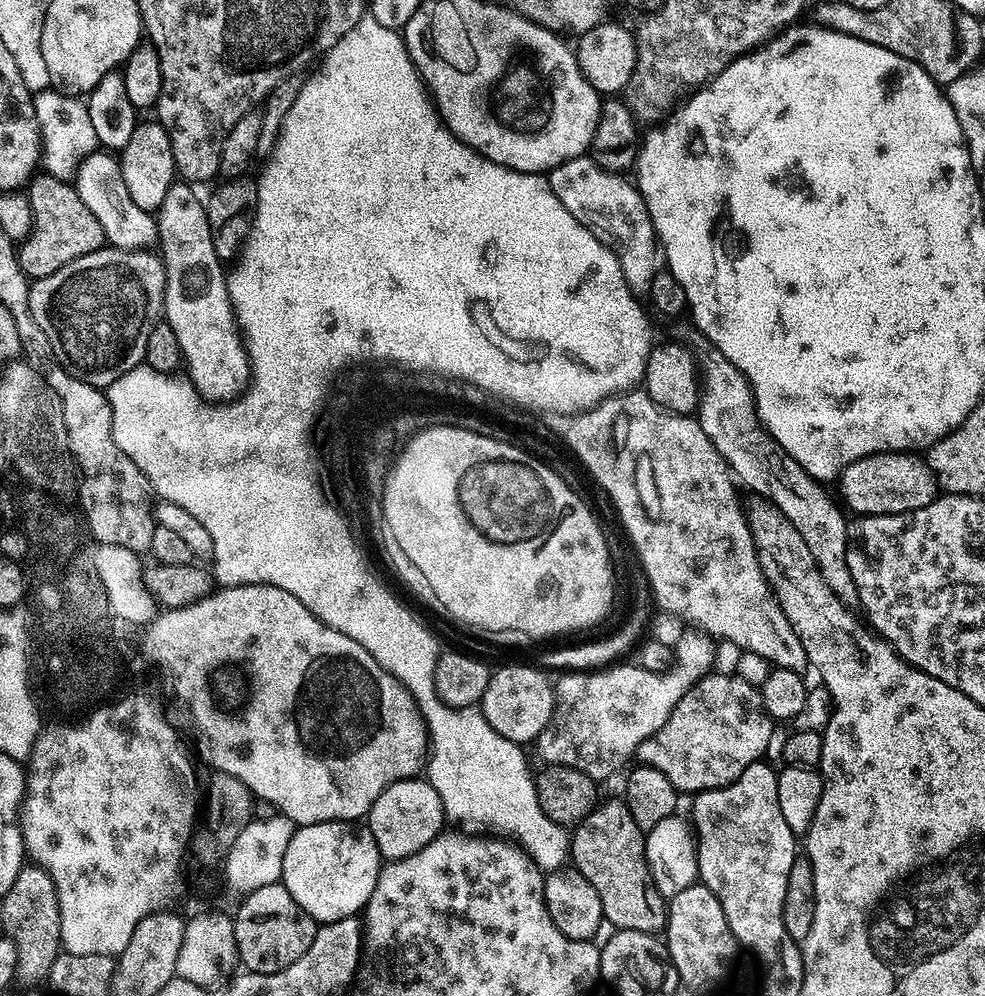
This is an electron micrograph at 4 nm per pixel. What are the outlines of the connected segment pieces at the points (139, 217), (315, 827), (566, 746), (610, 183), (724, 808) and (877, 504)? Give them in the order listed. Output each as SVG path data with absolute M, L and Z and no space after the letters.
M97 150L81 161L74 177L76 193L86 202L90 214L98 218L104 239L113 248L125 248L128 252L148 250L157 243L155 215L134 203L126 191L120 161L111 151Z
M331 820L321 824L306 824L297 827L290 838L290 846L286 846L286 858L282 858L282 874L280 880L290 890L294 902L306 910L321 925L332 924L347 916L356 916L368 904L370 894L374 894L374 886L382 867L382 857L378 850L378 842L374 842L374 834L363 823L346 820Z
M688 630L680 636L680 641L675 641L675 667L669 672L662 674L638 670L635 663L617 662L609 667L599 670L574 670L563 673L559 679L556 678L553 685L556 704L552 714L550 726L545 728L535 741L535 748L543 763L553 766L572 767L597 782L616 772L629 759L636 755L636 748L646 738L650 738L670 718L678 699L678 687L697 684L703 676L713 671L712 663L716 660L716 648L713 637L700 630Z
M588 154L562 162L547 173L546 179L550 190L554 190L558 202L562 202L562 206L566 206L566 210L570 210L570 214L574 214L574 218L578 218L578 222L582 222L582 226L586 226L586 230L590 230L590 234L594 234L594 238L598 238L598 242L602 242L602 246L609 248L618 258L629 290L634 294L647 293L658 269L658 237L650 222L646 202L635 183L621 173L608 172L605 168L598 166Z
M763 759L755 760L750 766L746 766L746 770L742 770L742 774L737 780L730 782L725 788L695 793L693 800L696 801L692 804L692 816L690 815L690 823L696 834L696 853L700 863L699 883L705 884L718 898L728 919L730 930L736 936L737 941L743 947L745 944L746 947L751 948L756 956L762 952L764 952L764 956L768 956L768 952L776 952L776 940L780 940L781 937L782 914L780 911L784 909L783 897L786 894L786 878L790 874L790 866L798 859L798 837L790 830L790 826L786 826L786 818L782 818L782 809L778 807L778 772L775 767L772 769L771 766L773 766L771 763L765 762Z
M906 450L880 452L855 460L844 468L838 478L839 484L845 500L843 503L848 504L858 516L913 512L936 500L940 488L935 469L927 459L919 453Z

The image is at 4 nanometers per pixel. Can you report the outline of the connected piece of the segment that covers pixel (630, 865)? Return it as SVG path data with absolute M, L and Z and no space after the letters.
M619 799L612 800L609 804L600 802L591 813L580 823L576 824L570 832L570 864L598 890L598 898L602 898L602 910L605 921L613 929L638 930L639 932L650 932L660 934L665 931L668 923L668 906L666 899L655 888L655 883L650 874L650 866L646 862L644 853L645 833L640 831L638 822L630 814L628 805Z

